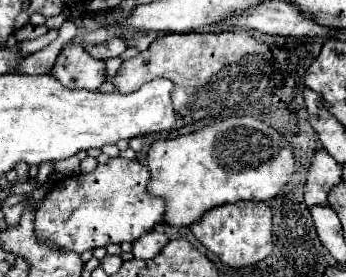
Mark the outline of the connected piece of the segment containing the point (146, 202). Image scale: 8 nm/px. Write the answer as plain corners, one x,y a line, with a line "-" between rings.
123,157
109,159
105,165
97,165
95,171
87,175
71,175
59,181
59,185
51,187
43,201
37,207
35,215
35,237
49,245
51,249
69,249
83,253
87,249
107,247
109,243
123,243
123,241
137,241
141,235
149,233
157,223
163,221
165,203
159,197
153,197
147,193
147,181
149,181
149,169
137,161
129,161

